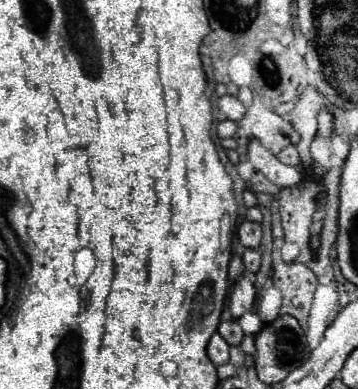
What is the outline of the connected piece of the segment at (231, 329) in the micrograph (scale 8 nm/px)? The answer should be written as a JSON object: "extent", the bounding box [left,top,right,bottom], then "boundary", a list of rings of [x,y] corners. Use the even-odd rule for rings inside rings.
{"extent":[217,317,245,345],"boundary":[[[235,317],[229,319],[229,321],[221,321],[219,327],[217,327],[217,331],[219,331],[221,337],[223,337],[227,343],[231,343],[231,345],[239,345],[241,339],[243,339],[243,335],[245,335],[245,331],[241,329],[241,325],[239,325],[239,321],[237,321]]]}

